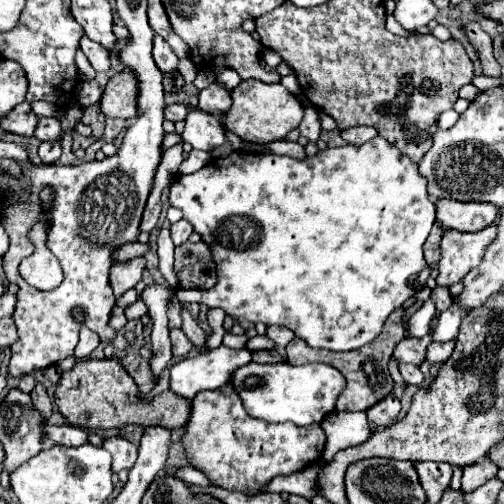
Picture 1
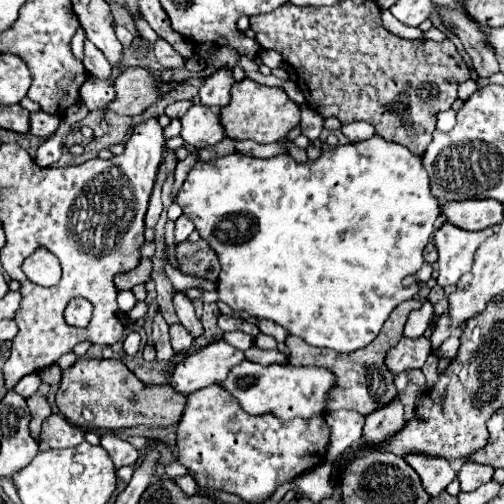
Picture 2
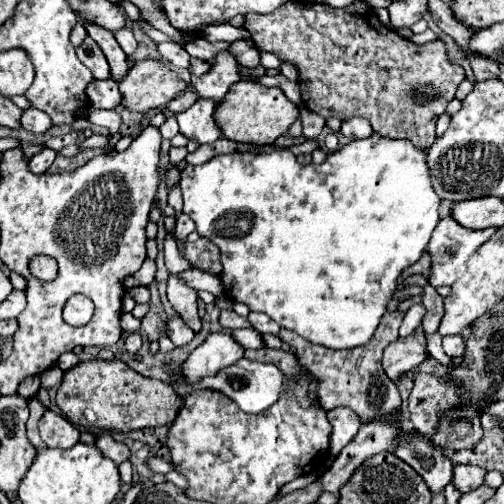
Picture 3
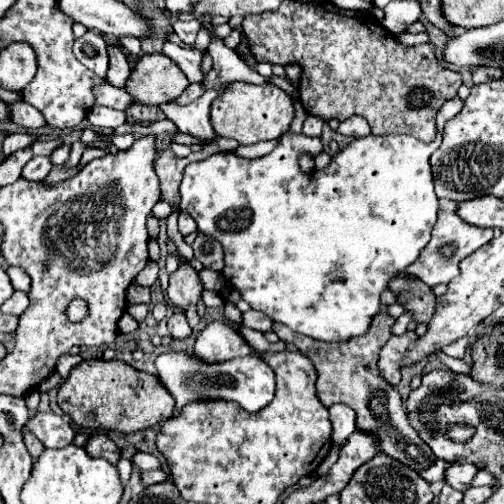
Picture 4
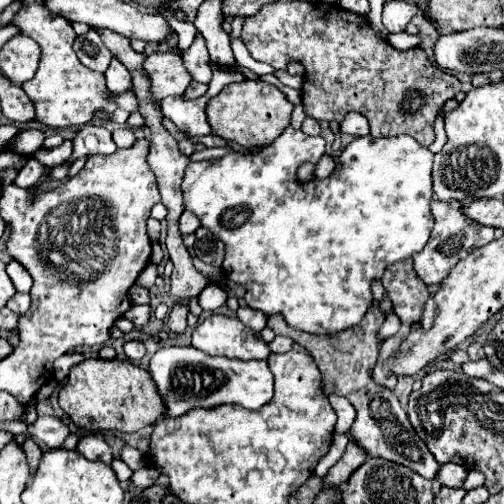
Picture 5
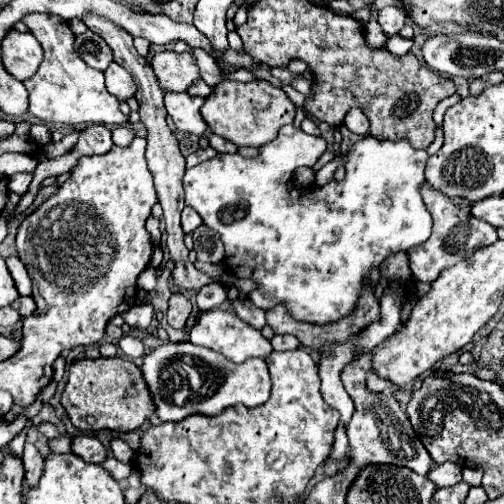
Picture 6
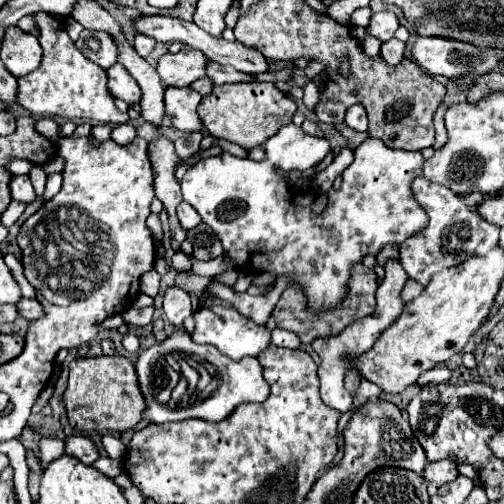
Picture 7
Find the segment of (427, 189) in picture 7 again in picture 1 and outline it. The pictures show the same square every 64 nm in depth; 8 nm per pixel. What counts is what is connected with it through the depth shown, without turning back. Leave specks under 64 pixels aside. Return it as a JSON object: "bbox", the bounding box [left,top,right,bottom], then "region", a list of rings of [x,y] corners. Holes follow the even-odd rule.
{"bbox":[438,224,496,286],"region":[[[496,224],[480,232],[456,232],[446,230],[442,236],[442,258],[438,262],[438,286],[452,286],[460,282],[472,268],[480,264],[486,248],[496,238]]]}

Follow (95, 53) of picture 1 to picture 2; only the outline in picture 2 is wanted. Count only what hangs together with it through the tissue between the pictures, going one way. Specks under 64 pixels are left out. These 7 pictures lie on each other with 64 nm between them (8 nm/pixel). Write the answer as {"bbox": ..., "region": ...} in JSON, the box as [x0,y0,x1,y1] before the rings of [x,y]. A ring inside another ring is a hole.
{"bbox":[84,40,112,78],"region":[[[90,40],[84,42],[84,66],[96,78],[108,78],[112,72],[112,66],[106,56]]]}

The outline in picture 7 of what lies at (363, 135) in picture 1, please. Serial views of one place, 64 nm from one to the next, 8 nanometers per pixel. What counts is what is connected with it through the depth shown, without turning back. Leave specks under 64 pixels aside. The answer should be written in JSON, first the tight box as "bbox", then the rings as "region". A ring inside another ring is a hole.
{"bbox":[346,104,368,132],"region":[[[360,104],[348,108],[348,112],[346,112],[346,124],[352,130],[356,130],[356,132],[366,132],[368,118],[366,118],[366,112],[364,112],[364,108]]]}

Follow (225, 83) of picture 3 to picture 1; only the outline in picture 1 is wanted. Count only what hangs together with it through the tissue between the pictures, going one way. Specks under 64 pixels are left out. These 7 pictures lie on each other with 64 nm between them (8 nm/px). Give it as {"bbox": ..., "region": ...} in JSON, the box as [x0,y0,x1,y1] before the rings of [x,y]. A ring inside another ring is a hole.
{"bbox":[198,84,232,114],"region":[[[212,84],[204,90],[200,90],[200,102],[198,108],[210,114],[226,114],[232,106],[232,98],[230,92],[226,92],[224,88],[220,88],[218,84]]]}

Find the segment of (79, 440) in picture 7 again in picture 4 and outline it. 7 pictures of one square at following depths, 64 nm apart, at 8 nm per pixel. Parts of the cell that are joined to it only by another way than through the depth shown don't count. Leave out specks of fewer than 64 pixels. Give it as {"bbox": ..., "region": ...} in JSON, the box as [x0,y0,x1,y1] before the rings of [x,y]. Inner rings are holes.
{"bbox":[86,434,120,464],"region":[[[94,434],[86,444],[88,454],[96,458],[106,458],[112,464],[118,464],[120,460],[120,448],[106,436],[106,434]]]}

